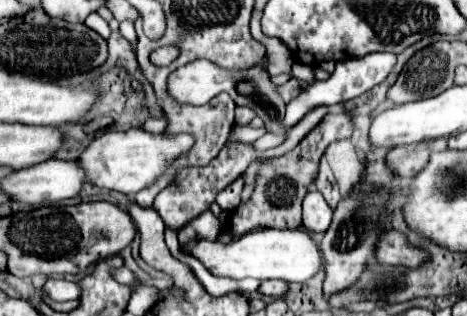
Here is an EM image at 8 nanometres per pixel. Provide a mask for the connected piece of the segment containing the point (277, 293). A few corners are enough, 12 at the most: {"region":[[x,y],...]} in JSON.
{"region":[[261,282],[257,292],[265,298],[283,298],[287,282]]}

